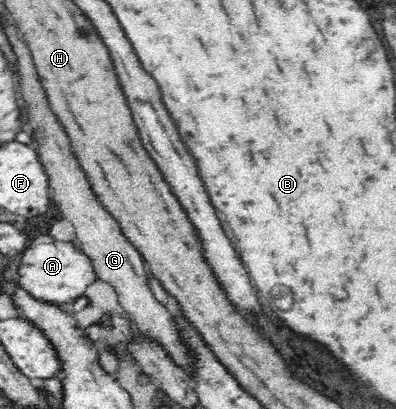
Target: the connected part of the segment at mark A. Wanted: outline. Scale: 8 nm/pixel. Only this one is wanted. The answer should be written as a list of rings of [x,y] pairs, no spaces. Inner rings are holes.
[[[42,235],[30,243],[19,256],[18,283],[32,297],[54,304],[62,309],[70,307],[97,278],[90,257],[77,252],[71,242],[62,242]]]

